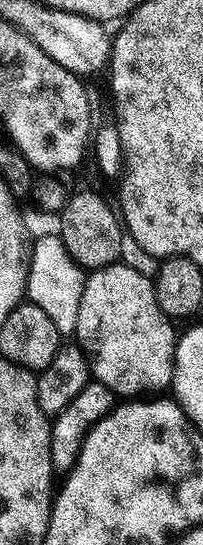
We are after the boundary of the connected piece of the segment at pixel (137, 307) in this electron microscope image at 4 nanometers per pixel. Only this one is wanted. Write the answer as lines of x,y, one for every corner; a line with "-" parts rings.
115,264
86,274
84,292
80,296
80,312
74,334
90,363
93,381
104,384
116,396
134,400
139,396
154,396
171,385
174,380
175,323
160,308
156,300
154,283
145,278
134,266

